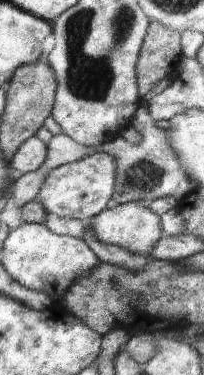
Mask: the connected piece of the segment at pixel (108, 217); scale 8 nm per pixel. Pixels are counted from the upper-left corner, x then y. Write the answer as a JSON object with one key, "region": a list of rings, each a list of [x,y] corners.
{"region":[[[128,201],[128,203],[118,205],[115,208],[106,208],[96,217],[90,219],[89,227],[98,238],[98,241],[124,247],[124,249],[128,249],[132,253],[144,255],[147,260],[152,258],[152,249],[154,249],[154,245],[158,243],[158,239],[164,234],[160,225],[159,215],[150,211],[148,207],[136,203],[136,201]]]}

